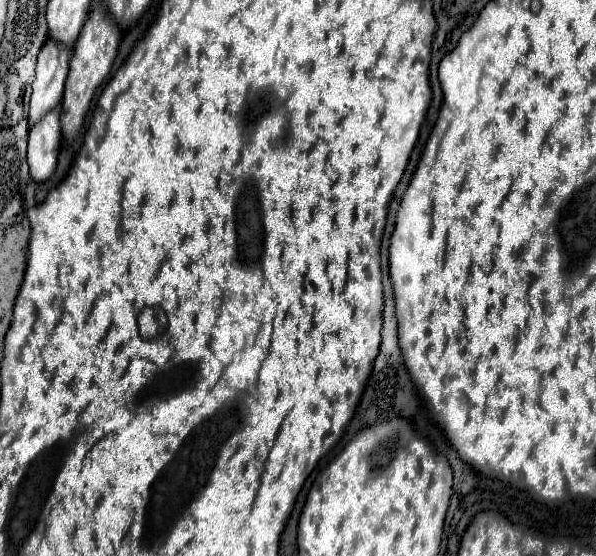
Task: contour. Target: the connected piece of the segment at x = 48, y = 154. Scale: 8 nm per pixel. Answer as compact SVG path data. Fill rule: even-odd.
M56 106L30 128L28 166L34 182L46 182L54 174L60 142L60 106Z

